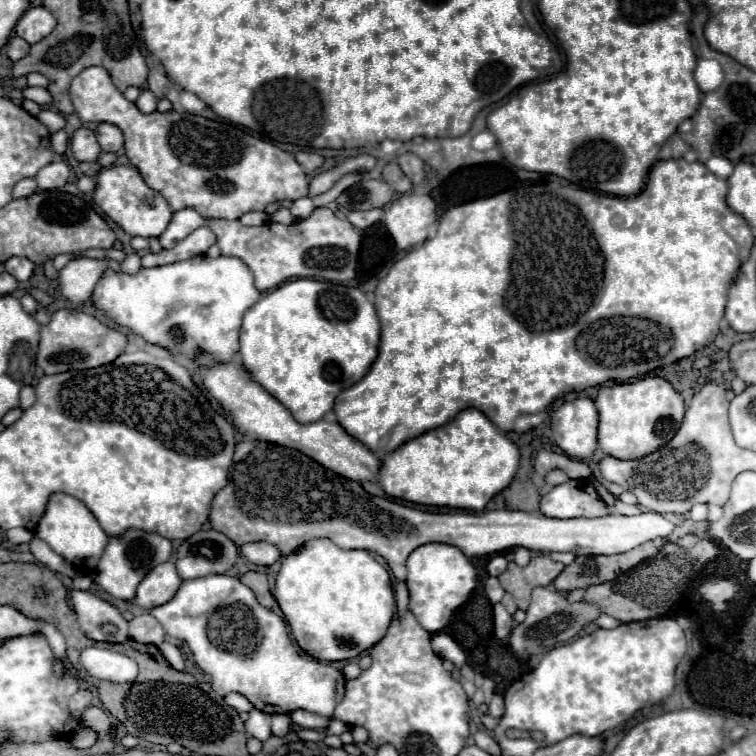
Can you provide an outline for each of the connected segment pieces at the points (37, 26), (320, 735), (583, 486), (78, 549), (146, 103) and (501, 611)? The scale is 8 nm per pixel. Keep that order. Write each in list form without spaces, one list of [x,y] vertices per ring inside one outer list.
[[[43,6],[37,8],[29,8],[19,22],[15,24],[15,34],[21,36],[23,40],[27,40],[29,44],[35,44],[39,40],[43,40],[45,36],[49,36],[49,32],[53,32],[55,28],[55,18],[49,10],[45,10]]]
[[[299,729],[296,734],[299,739],[303,742],[313,741],[318,742],[325,738],[326,734],[324,731],[317,731],[312,729]]]
[[[567,480],[541,498],[541,514],[549,518],[597,518],[609,514],[589,480]]]
[[[55,492],[49,496],[45,512],[37,524],[35,536],[41,538],[53,552],[57,552],[77,570],[83,572],[91,572],[95,568],[97,556],[101,556],[101,548],[105,548],[105,540],[109,538],[95,520],[95,516],[91,514],[91,510],[81,500],[63,492]]]
[[[143,90],[135,102],[135,106],[143,112],[143,114],[151,114],[157,108],[157,98],[153,96],[151,90]]]
[[[495,604],[495,608],[493,608],[493,620],[495,620],[495,636],[499,640],[509,638],[511,630],[513,630],[513,616],[501,604]]]

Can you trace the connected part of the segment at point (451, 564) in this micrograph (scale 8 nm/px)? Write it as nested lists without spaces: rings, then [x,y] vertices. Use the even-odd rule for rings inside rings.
[[[423,544],[407,558],[407,588],[409,610],[417,616],[421,626],[431,634],[443,630],[451,614],[461,608],[477,586],[477,572],[469,558],[449,544]]]

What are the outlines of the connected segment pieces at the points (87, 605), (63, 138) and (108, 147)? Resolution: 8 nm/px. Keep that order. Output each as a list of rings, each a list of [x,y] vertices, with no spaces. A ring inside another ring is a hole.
[[[71,590],[71,602],[87,638],[97,642],[127,640],[127,620],[117,606],[87,590]]]
[[[63,130],[51,134],[51,146],[53,146],[53,152],[57,154],[63,154],[65,148],[67,148],[67,134]]]
[[[99,124],[95,134],[103,152],[119,152],[123,148],[123,132],[117,126]]]

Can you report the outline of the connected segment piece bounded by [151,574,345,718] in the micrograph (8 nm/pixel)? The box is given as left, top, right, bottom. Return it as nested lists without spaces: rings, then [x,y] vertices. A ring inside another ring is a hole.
[[[209,574],[197,580],[183,580],[177,594],[167,604],[153,608],[151,614],[161,622],[163,630],[169,636],[187,642],[187,646],[193,652],[195,664],[213,678],[211,686],[219,696],[239,692],[257,710],[267,714],[291,714],[301,708],[325,718],[333,718],[335,706],[343,700],[343,690],[345,690],[343,672],[333,668],[331,664],[323,664],[315,658],[301,656],[287,634],[283,618],[263,608],[255,600],[253,592],[237,578],[223,574]]]

